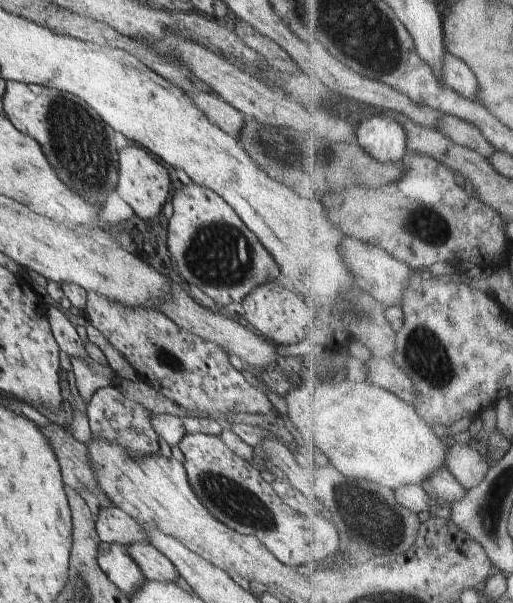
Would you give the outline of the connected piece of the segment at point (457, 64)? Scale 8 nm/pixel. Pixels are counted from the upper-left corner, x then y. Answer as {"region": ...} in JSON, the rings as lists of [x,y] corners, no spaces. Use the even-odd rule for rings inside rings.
{"region":[[[448,49],[443,66],[445,82],[468,98],[479,100],[479,78],[472,66]]]}

